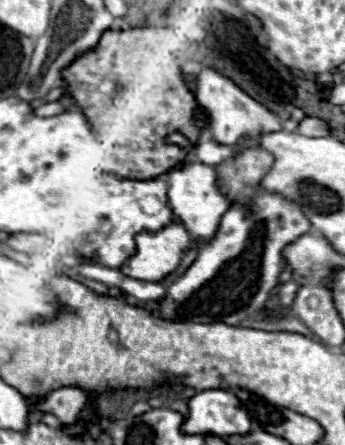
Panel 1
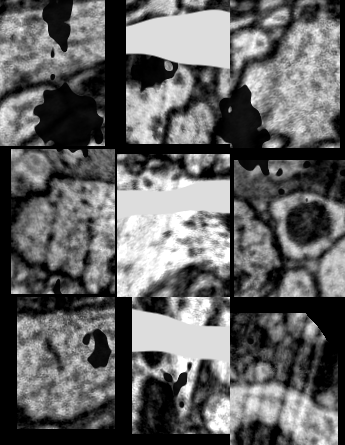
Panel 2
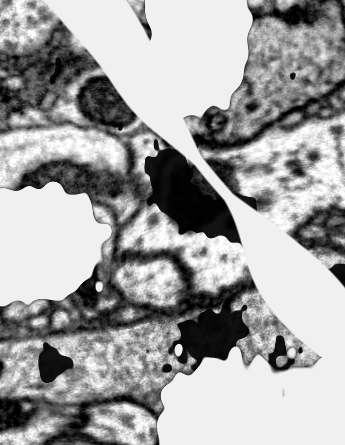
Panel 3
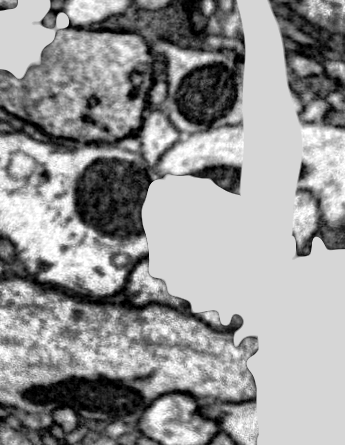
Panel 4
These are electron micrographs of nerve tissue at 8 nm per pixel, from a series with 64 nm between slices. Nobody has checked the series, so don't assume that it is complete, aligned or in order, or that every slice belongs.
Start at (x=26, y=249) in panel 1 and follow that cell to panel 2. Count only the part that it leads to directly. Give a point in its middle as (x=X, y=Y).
(x=269, y=1)

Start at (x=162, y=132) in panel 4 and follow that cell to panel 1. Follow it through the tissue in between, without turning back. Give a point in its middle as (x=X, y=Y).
(x=194, y=200)

